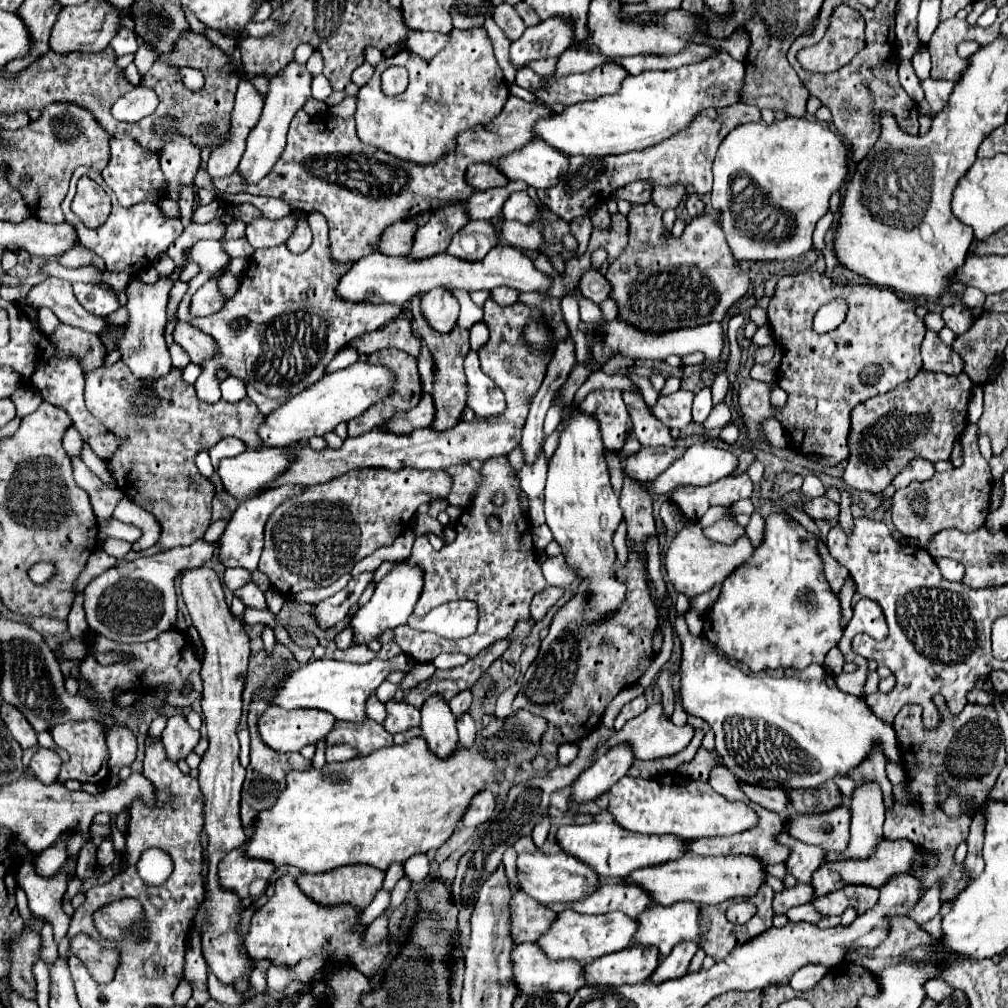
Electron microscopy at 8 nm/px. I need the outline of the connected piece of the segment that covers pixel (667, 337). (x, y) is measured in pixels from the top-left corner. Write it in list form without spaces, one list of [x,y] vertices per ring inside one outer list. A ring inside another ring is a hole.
[[[579,299],[579,309],[581,309],[581,321],[585,323],[597,323],[597,325],[603,325],[605,327],[605,335],[597,335],[597,337],[589,337],[591,341],[591,349],[593,349],[593,357],[595,357],[595,367],[601,369],[605,359],[611,355],[611,353],[621,353],[621,355],[629,355],[633,359],[667,359],[669,355],[689,355],[689,353],[695,353],[695,351],[701,351],[705,353],[705,357],[709,361],[719,361],[719,355],[721,355],[721,349],[723,349],[723,329],[719,323],[707,323],[707,325],[701,325],[701,327],[693,327],[693,329],[679,329],[679,331],[669,331],[669,333],[661,333],[661,335],[655,335],[655,333],[647,333],[647,331],[639,331],[637,327],[631,327],[619,319],[611,321],[611,323],[603,323],[601,319],[601,309],[599,305],[595,305],[593,301],[589,299]]]

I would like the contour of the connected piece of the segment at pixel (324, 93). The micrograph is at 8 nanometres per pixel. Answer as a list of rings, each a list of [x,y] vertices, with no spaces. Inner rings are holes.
[[[313,75],[313,85],[311,85],[311,95],[317,101],[325,101],[331,95],[331,85],[325,79],[325,75]]]

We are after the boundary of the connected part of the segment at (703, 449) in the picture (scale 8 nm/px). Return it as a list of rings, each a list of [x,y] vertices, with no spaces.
[[[709,443],[691,445],[681,459],[673,461],[657,479],[645,485],[655,495],[665,495],[681,485],[709,485],[727,477],[737,467],[737,457]]]

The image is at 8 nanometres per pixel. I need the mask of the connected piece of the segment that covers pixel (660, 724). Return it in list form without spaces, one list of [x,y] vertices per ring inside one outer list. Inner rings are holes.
[[[651,705],[651,707],[647,707],[645,713],[641,713],[641,715],[633,717],[633,719],[629,719],[629,721],[623,725],[623,729],[615,731],[601,747],[603,747],[603,749],[611,749],[611,747],[617,747],[617,745],[629,745],[635,759],[651,761],[651,759],[669,757],[669,755],[675,755],[675,753],[683,751],[683,749],[689,745],[691,739],[693,739],[693,727],[691,727],[691,725],[675,727],[675,725],[663,715],[661,705]]]

